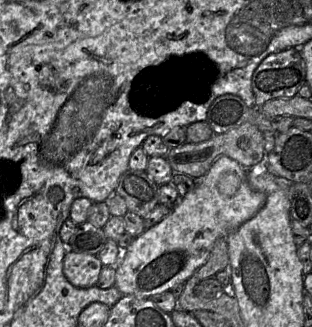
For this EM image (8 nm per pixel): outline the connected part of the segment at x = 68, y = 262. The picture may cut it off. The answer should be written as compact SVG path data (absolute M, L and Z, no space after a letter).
M67 250L63 261L63 273L75 287L95 286L103 265L97 255L78 253Z

